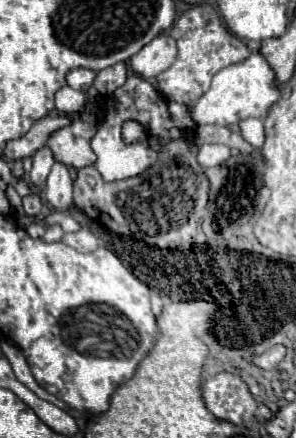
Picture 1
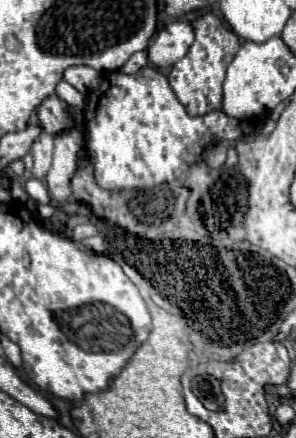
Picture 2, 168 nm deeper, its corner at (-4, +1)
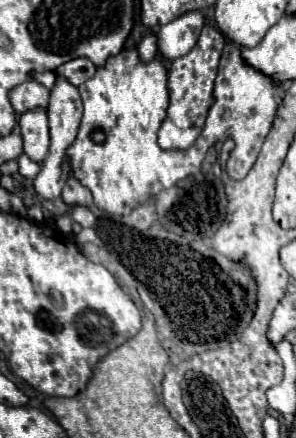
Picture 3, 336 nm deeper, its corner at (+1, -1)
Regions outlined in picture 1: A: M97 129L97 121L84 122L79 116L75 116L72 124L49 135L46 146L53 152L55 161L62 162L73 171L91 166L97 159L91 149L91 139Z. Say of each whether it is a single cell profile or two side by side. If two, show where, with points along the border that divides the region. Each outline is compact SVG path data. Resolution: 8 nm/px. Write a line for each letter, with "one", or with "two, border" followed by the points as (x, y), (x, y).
A: one

